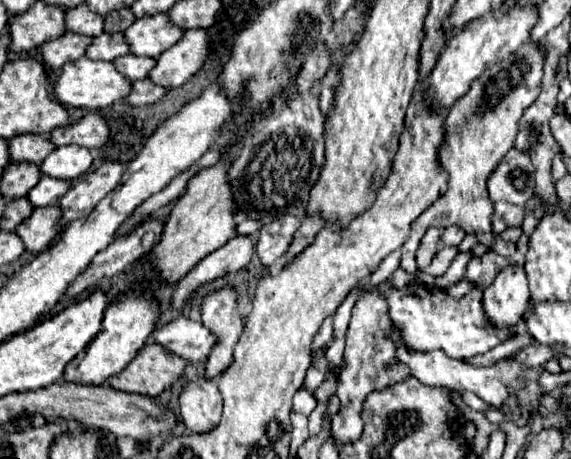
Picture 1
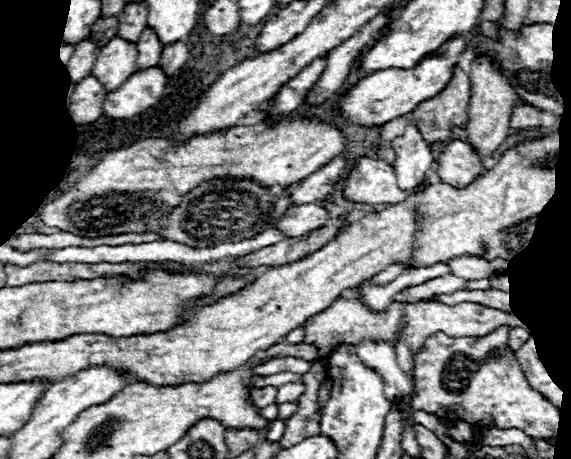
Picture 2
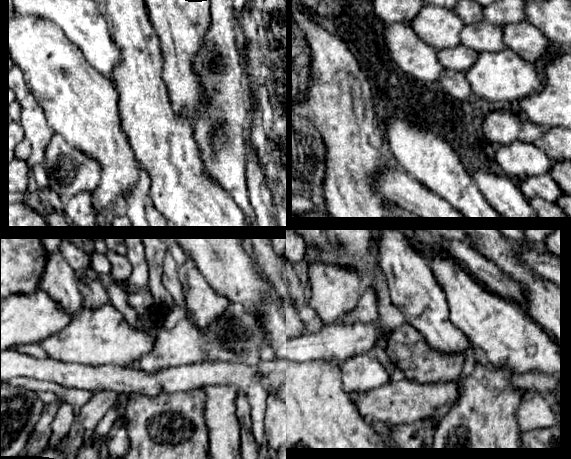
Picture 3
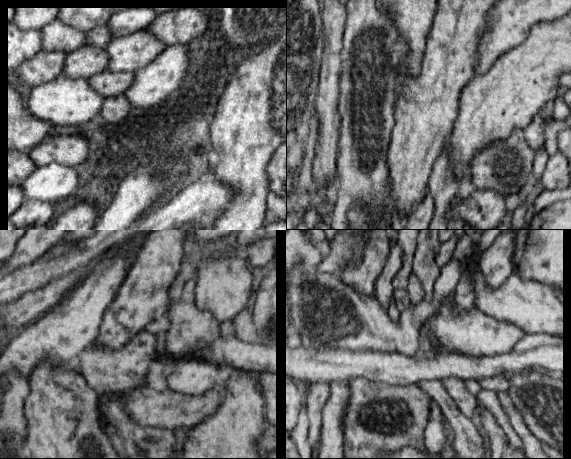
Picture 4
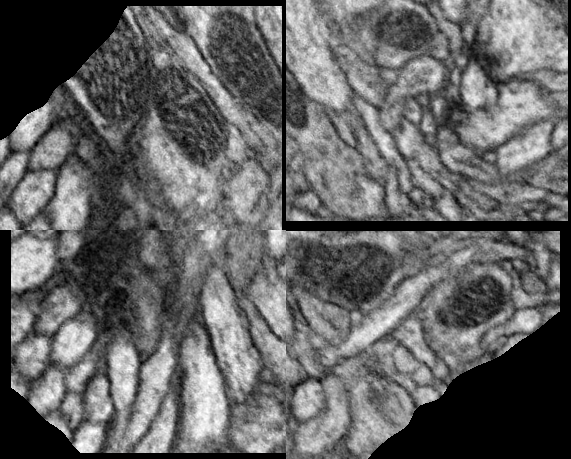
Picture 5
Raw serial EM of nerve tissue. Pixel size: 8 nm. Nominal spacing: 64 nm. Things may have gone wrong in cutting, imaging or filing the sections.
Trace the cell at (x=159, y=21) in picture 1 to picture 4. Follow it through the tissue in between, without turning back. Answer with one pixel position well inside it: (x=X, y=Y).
(x=135, y=51)

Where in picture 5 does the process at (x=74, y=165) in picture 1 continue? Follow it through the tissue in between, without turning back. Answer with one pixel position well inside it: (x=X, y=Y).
(x=73, y=343)

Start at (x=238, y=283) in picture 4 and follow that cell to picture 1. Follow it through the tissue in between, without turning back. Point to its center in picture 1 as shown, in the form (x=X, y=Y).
(x=220, y=313)

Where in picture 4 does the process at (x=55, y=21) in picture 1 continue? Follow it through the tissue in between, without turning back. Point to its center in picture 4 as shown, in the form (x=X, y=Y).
(x=12, y=46)

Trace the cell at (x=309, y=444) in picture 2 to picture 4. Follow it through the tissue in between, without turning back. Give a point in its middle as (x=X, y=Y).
(x=496, y=264)

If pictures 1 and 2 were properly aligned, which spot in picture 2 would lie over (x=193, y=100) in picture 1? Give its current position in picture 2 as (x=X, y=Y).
(x=170, y=119)

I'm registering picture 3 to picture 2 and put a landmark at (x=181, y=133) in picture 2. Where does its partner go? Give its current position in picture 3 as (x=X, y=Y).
(x=371, y=100)

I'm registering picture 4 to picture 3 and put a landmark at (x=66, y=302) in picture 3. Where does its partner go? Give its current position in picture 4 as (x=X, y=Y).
(x=487, y=294)

